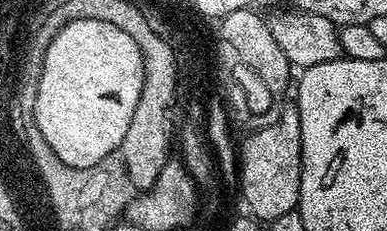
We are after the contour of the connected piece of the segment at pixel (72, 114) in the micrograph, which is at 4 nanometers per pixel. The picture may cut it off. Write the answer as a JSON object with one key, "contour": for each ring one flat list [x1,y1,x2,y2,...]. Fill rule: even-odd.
{"contour":[[70,22,52,37,44,55,42,78,38,82,38,98,34,106,38,130,66,166,94,166,102,162,102,158,113,155,126,138,130,118,134,118,134,110,142,94,143,81,142,54,130,34,109,26,107,22]]}

